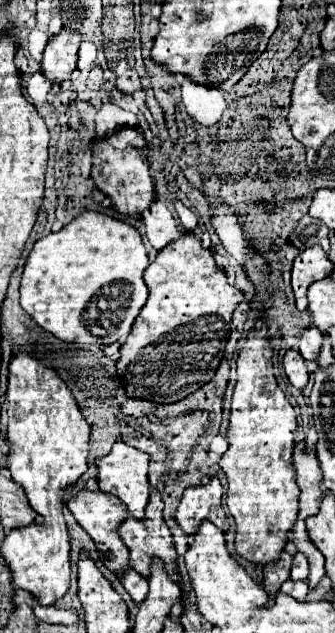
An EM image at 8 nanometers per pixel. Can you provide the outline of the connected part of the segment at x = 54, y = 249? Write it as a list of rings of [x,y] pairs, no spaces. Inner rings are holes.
[[[84,211],[58,233],[50,233],[34,243],[28,255],[22,285],[20,307],[48,333],[66,343],[112,343],[112,339],[124,339],[128,327],[132,327],[140,309],[148,299],[148,287],[142,279],[148,267],[148,255],[142,235],[104,213]],[[108,287],[108,319],[112,319],[112,331],[108,339],[96,339],[88,327],[84,327],[84,311],[88,303]]]

